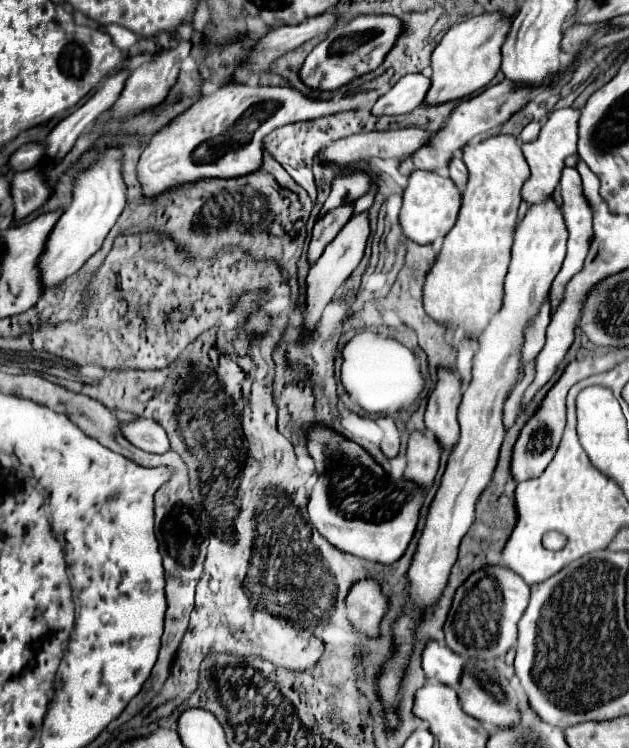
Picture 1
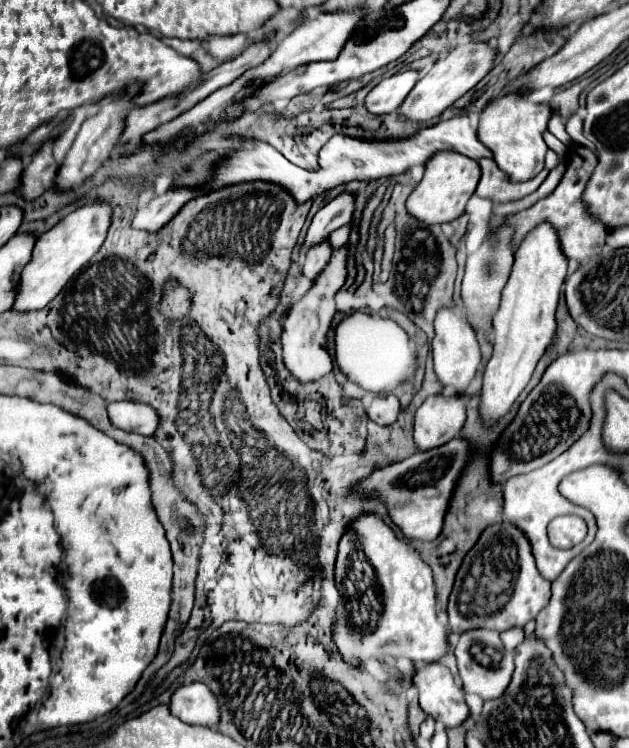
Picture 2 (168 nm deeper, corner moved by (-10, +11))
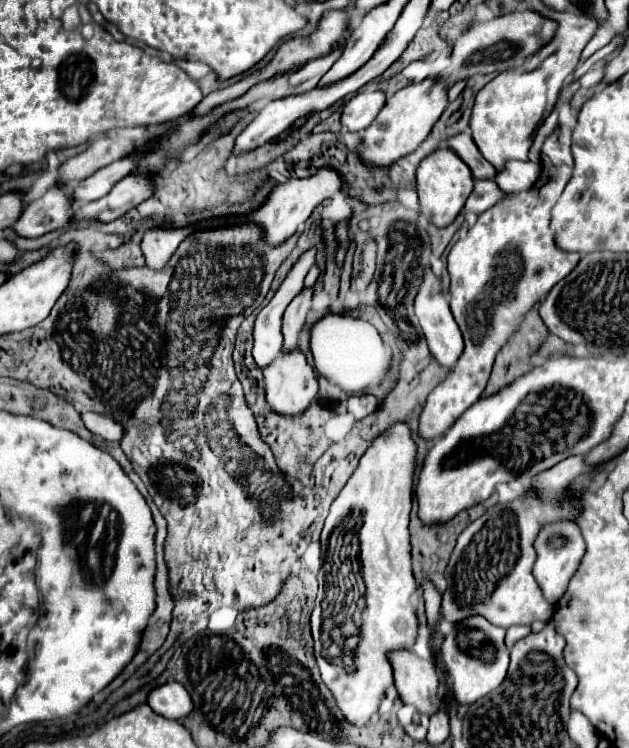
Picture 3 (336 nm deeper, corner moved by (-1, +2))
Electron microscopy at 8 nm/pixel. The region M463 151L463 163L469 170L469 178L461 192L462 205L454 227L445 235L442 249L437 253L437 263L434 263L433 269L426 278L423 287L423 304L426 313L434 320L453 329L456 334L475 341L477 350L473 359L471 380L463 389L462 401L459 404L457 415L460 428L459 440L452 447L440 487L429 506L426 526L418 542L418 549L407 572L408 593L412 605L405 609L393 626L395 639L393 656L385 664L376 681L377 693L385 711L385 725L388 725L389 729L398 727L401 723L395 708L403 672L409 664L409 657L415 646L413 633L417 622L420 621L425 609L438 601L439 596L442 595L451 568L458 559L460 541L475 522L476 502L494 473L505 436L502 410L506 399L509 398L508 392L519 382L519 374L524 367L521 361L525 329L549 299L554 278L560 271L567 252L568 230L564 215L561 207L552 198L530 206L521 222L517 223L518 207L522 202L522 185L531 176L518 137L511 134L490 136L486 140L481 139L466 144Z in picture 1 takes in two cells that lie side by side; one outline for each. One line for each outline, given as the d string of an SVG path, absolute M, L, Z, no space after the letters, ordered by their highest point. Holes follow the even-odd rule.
M499 134L468 143L463 151L463 163L469 170L469 178L461 192L462 205L454 227L445 235L442 249L437 253L437 263L426 278L423 304L426 313L434 320L476 342L491 317L501 308L503 285L511 262L513 231L522 202L521 189L530 178L531 171L522 153L521 142L511 134Z
M551 198L545 200L541 204L530 206L526 215L517 223L513 231L513 243L511 247L511 262L508 266L505 282L503 285L503 298L501 308L491 317L490 323L482 330L482 333L477 338L477 350L473 359L473 367L471 370L471 380L463 389L462 401L459 404L457 419L459 422L460 434L457 444L452 447L452 453L446 465L441 480L440 487L430 504L430 508L426 516L426 526L423 528L421 538L418 542L418 549L412 560L410 569L407 572L409 581L409 599L411 606L405 609L401 617L393 626L394 633L394 651L391 659L385 664L381 673L379 673L376 688L377 693L383 703L385 711L385 725L389 729L398 727L401 723L396 715L396 705L398 703L399 689L401 688L401 679L403 672L409 664L409 657L415 646L413 641L413 633L417 622L420 621L425 609L438 601L442 595L443 588L446 587L448 577L452 566L458 559L460 541L464 535L468 533L468 529L475 522L475 506L478 498L483 492L483 488L490 482L492 473L494 473L495 464L497 464L498 456L502 441L504 441L504 420L503 411L504 403L509 398L509 393L512 388L519 382L519 374L522 373L524 364L522 361L522 348L524 345L524 332L526 327L530 325L538 311L546 300L549 299L549 292L553 284L554 278L560 271L562 263L565 260L567 252L568 230L566 227L564 215L561 207Z

